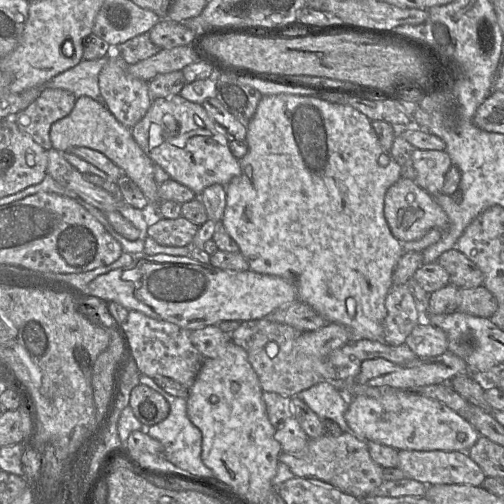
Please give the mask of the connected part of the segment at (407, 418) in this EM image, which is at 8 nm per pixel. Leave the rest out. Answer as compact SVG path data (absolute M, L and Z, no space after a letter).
M400 389L379 398L363 395L349 398L345 420L351 432L367 441L398 451L459 451L468 453L480 437L479 432L456 411L442 402Z

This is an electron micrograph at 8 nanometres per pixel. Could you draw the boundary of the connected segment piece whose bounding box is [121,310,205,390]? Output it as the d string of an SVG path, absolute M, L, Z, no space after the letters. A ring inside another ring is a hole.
M129 310L121 327L127 334L131 355L142 374L152 379L162 375L190 390L205 358L192 344L189 330L171 322L151 318L136 310Z

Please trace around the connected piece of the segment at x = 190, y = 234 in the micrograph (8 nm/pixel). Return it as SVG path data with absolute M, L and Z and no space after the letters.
M180 216L176 219L160 218L149 226L148 236L162 246L184 247L192 243L199 226Z

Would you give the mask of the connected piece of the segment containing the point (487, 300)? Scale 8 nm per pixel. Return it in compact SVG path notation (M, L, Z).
M483 285L460 288L458 311L484 318L492 317L498 309L495 296Z

